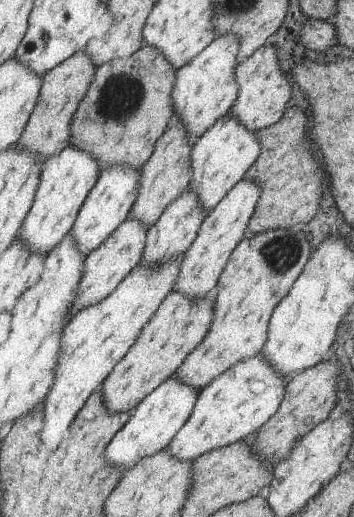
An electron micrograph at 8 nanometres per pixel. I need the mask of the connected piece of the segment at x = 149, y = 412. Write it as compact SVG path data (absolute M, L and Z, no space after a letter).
M177 374L161 383L151 395L143 401L132 412L131 419L120 429L107 448L105 455L111 466L125 467L129 471L137 463L141 463L145 457L151 457L166 449L172 443L177 433L185 427L185 423L191 419L195 404L199 399L201 389L187 385L177 379Z

